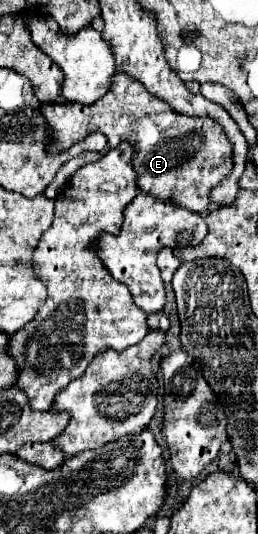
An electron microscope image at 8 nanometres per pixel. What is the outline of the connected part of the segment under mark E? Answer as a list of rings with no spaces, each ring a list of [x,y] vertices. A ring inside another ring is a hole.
[[[114,72],[110,88],[112,90],[108,90],[92,106],[84,106],[78,102],[42,104],[40,110],[46,118],[48,136],[50,136],[48,152],[52,156],[66,152],[72,144],[76,144],[78,140],[84,140],[92,132],[102,132],[108,138],[110,148],[116,148],[122,142],[132,144],[132,148],[134,148],[132,166],[136,172],[136,182],[138,182],[140,192],[152,194],[160,200],[170,200],[174,206],[182,206],[192,212],[204,212],[210,206],[210,198],[208,198],[210,188],[218,186],[232,172],[232,148],[230,148],[230,142],[226,140],[226,134],[222,132],[222,128],[218,128],[218,124],[214,124],[214,120],[210,120],[210,118],[194,118],[194,116],[184,116],[184,114],[174,112],[166,102],[150,96],[150,92],[146,92],[146,88],[142,88],[142,84],[138,84],[138,80],[134,80],[126,74]],[[60,136],[62,136],[64,148],[56,146]]]

